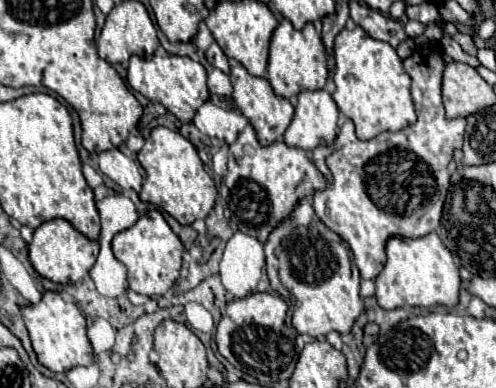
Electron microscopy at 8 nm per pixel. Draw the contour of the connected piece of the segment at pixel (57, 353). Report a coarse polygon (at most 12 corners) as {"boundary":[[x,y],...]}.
{"boundary":[[45,292],[23,308],[39,362],[51,372],[91,366],[85,316]]}

